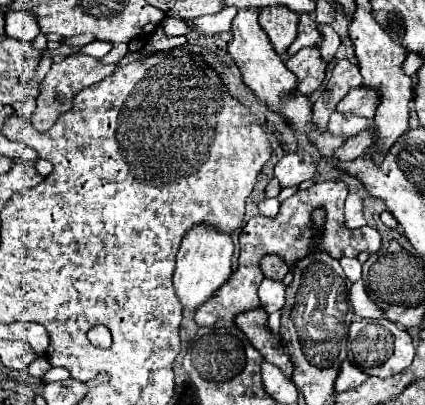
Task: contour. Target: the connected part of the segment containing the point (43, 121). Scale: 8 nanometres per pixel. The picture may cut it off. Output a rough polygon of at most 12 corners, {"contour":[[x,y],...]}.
{"contour":[[86,53],[54,63],[32,115],[40,133],[118,69]]}

